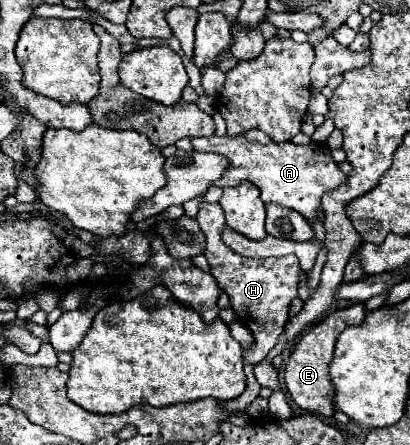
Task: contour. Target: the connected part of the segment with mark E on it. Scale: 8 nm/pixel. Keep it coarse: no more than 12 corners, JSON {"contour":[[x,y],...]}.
{"contour":[[365,305],[329,313],[303,333],[285,363],[291,399],[331,417],[329,361],[339,333]]}

